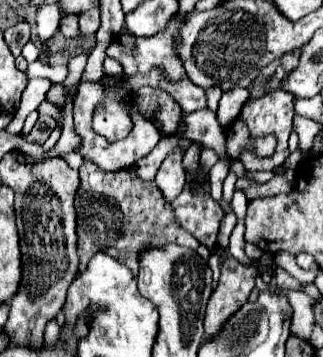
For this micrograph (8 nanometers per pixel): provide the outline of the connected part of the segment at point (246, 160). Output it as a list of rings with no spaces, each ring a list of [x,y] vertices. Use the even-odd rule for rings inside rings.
[[[273,91],[261,99],[249,99],[239,115],[239,119],[249,127],[249,133],[251,133],[251,139],[259,139],[259,137],[265,137],[265,135],[275,135],[277,137],[277,149],[273,155],[269,157],[257,157],[257,153],[253,149],[243,149],[241,155],[239,155],[239,161],[245,165],[247,171],[255,173],[255,171],[269,171],[269,167],[277,167],[277,165],[283,165],[285,159],[289,157],[289,147],[287,147],[287,141],[289,141],[289,133],[291,133],[291,127],[293,127],[293,95],[289,95],[287,91]]]

